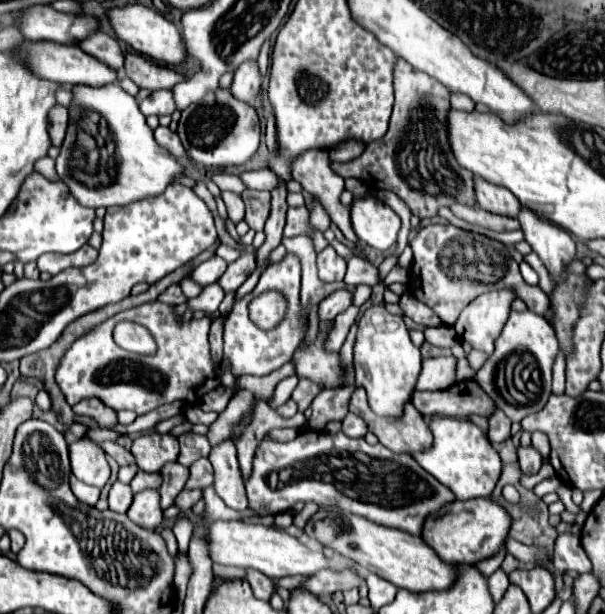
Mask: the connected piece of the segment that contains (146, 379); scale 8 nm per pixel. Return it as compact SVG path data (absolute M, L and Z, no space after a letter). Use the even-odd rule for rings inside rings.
M160 301L144 303L134 309L122 311L96 325L92 331L88 331L72 343L72 347L64 353L64 357L58 363L56 383L70 405L76 405L82 399L96 397L114 411L130 409L136 415L144 415L174 401L194 405L198 403L198 385L200 399L208 391L222 387L222 365L214 365L210 347L204 347L204 343L196 339L196 333L200 331L198 327L198 319L192 319L190 323L180 323L180 319L174 315L172 305ZM118 321L132 321L144 325L156 341L156 353L138 355L120 349L112 337L114 325Z

